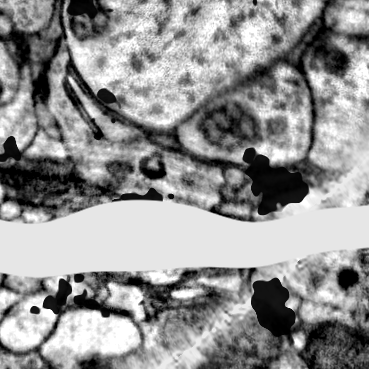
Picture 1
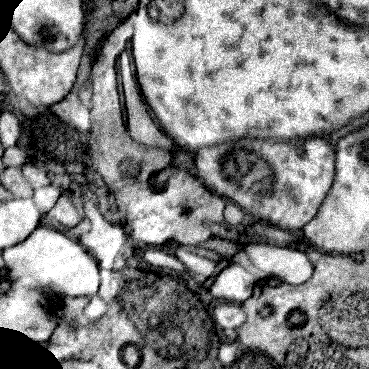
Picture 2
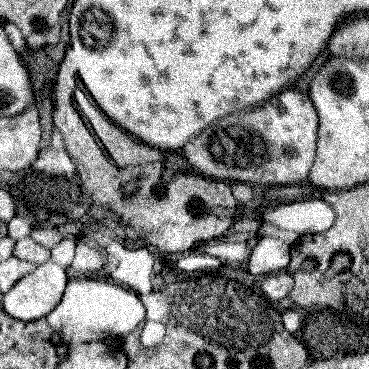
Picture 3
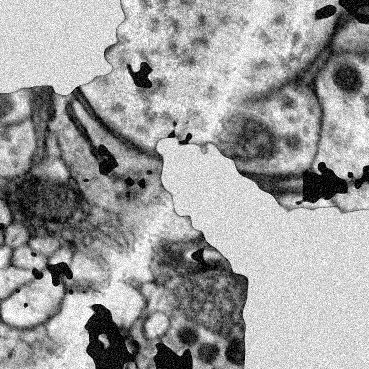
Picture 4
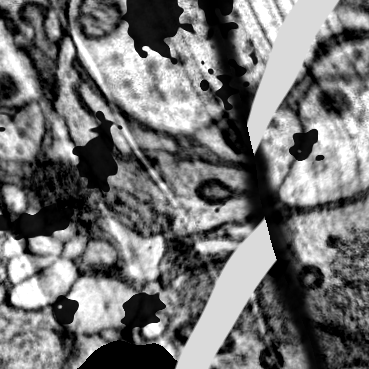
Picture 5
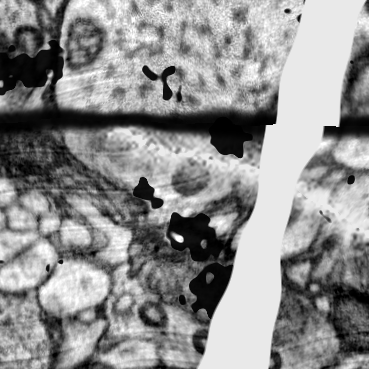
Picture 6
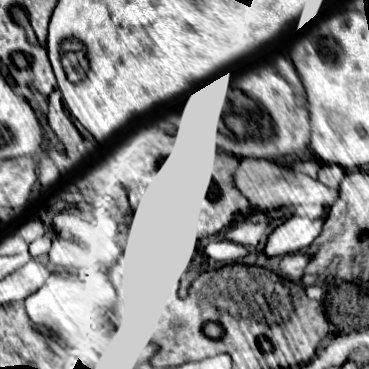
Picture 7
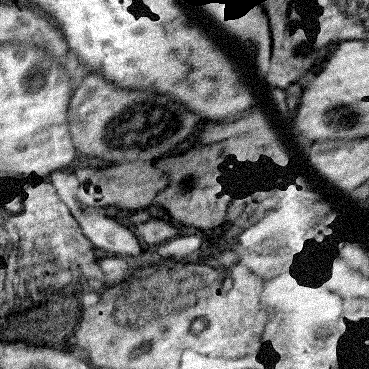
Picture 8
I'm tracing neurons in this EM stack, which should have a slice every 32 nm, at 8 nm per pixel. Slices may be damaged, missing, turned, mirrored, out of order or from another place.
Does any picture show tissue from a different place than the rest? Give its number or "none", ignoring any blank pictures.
none

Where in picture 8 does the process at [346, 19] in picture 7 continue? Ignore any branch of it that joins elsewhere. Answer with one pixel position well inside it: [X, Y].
[12, 118]

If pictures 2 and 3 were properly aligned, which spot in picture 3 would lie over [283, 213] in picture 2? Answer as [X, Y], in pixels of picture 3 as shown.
[286, 171]

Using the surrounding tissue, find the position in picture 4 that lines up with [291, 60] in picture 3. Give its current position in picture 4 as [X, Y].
[295, 52]

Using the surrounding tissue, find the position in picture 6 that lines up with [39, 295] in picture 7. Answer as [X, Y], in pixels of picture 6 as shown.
[50, 282]

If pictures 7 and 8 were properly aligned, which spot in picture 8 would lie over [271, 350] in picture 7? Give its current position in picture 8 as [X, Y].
[138, 354]

